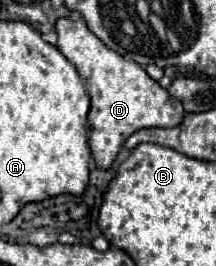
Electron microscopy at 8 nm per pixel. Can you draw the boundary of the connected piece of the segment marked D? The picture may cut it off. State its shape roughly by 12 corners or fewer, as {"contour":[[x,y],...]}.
{"contour":[[83,19],[55,23],[91,97],[89,147],[109,169],[125,139],[177,127],[183,105]]}

